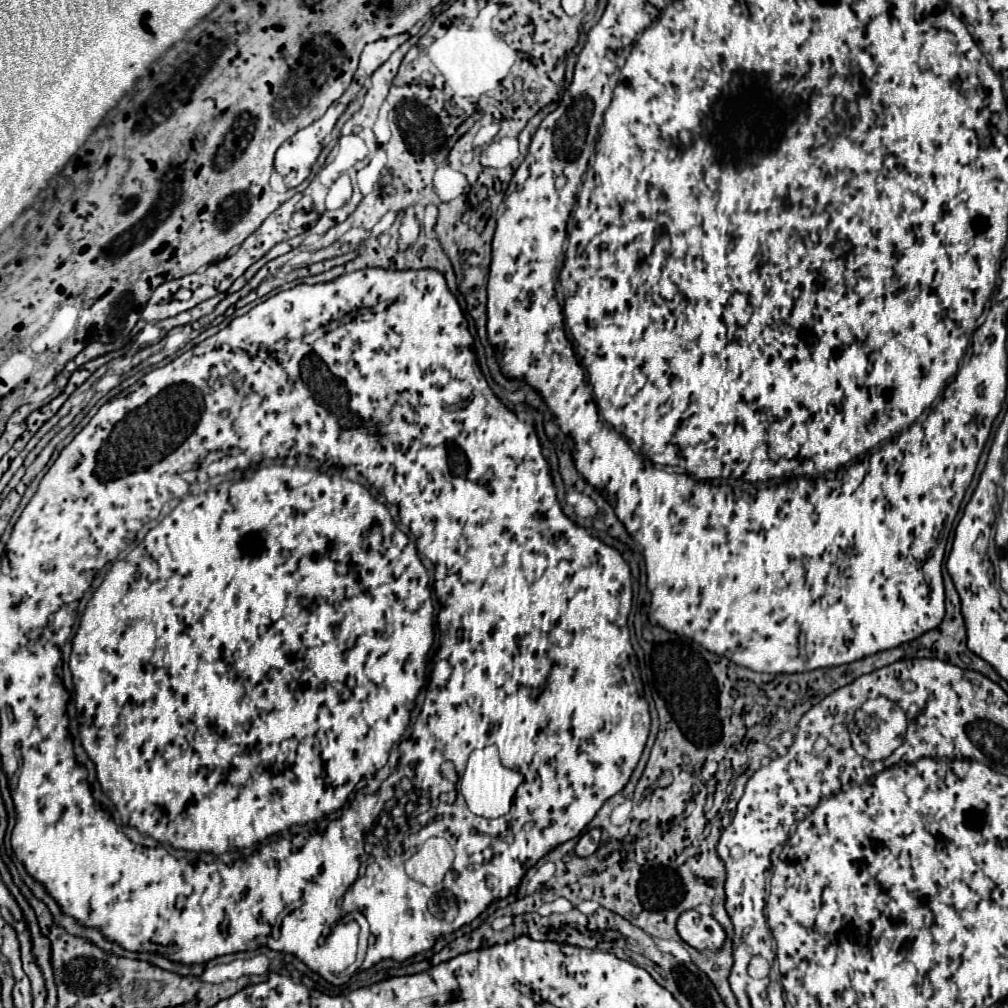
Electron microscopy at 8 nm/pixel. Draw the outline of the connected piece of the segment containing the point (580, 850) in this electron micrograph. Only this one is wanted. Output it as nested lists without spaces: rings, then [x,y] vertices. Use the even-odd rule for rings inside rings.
[[[591,828],[591,830],[587,830],[581,838],[579,838],[579,842],[577,842],[577,846],[575,846],[575,852],[577,852],[577,856],[591,856],[595,850],[597,850],[597,846],[599,846],[599,838],[601,838],[601,830],[599,828]]]

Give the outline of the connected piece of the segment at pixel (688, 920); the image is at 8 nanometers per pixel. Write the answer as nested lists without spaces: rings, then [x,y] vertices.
[[[697,910],[685,912],[677,922],[677,930],[679,936],[699,952],[717,952],[727,938],[723,926],[713,916],[703,916]]]

